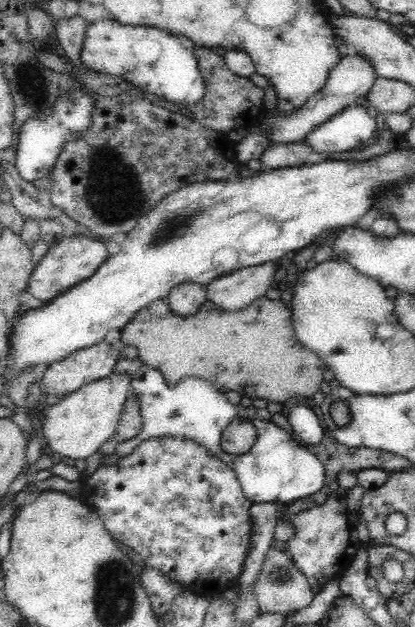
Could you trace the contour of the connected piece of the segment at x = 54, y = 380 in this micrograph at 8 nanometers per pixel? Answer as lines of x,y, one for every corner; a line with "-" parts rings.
104,340
53,362
40,381
40,394
66,396
90,382
102,380
114,372
119,348

